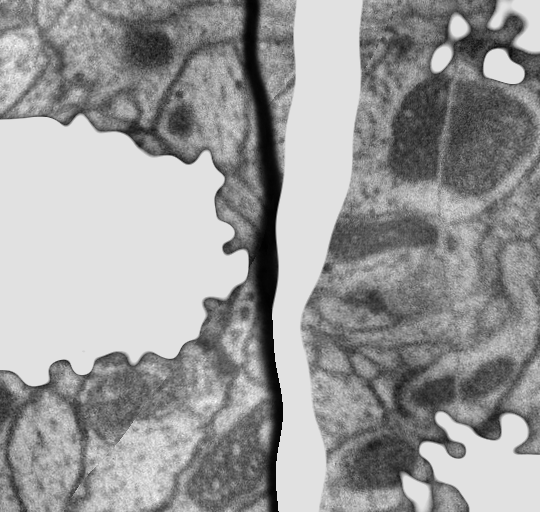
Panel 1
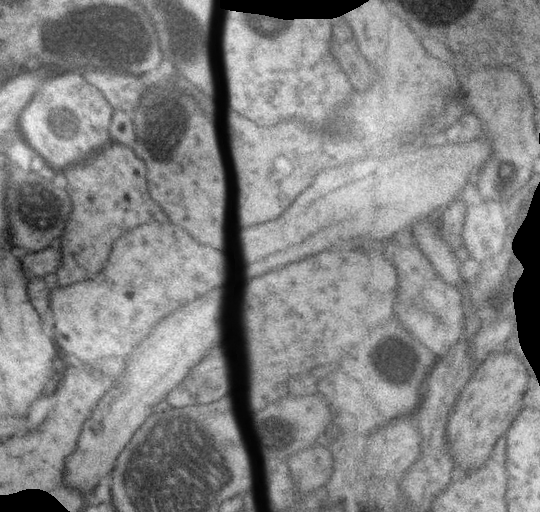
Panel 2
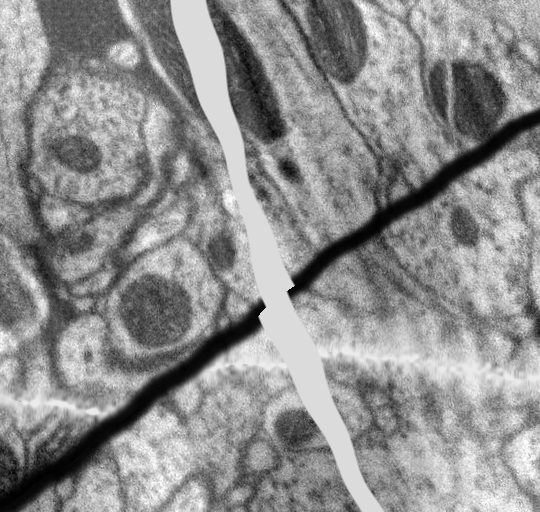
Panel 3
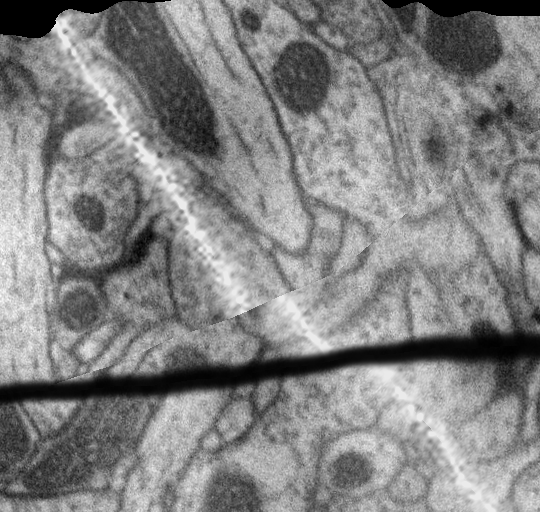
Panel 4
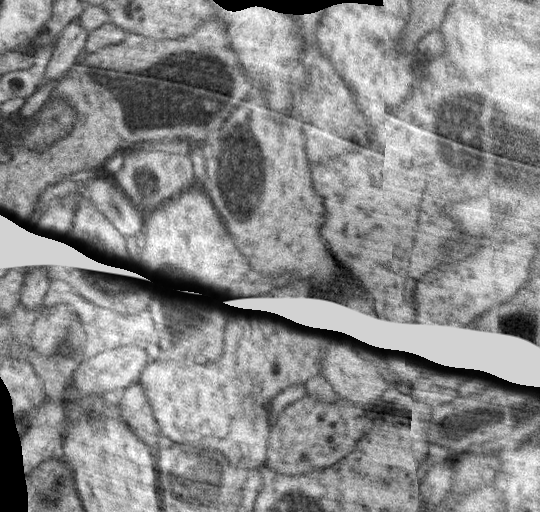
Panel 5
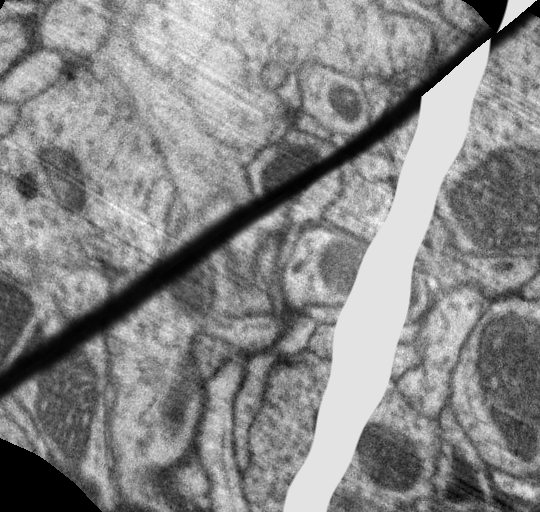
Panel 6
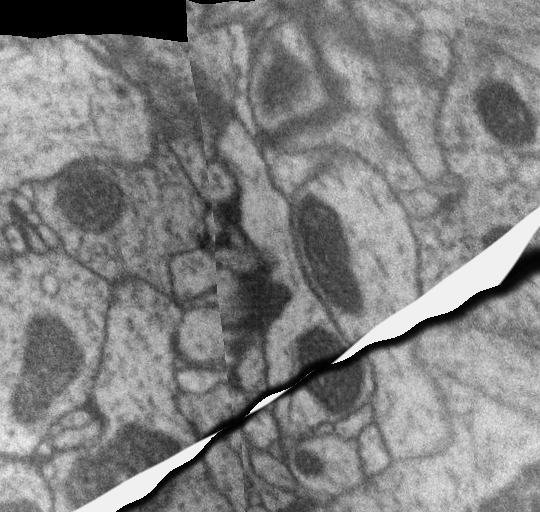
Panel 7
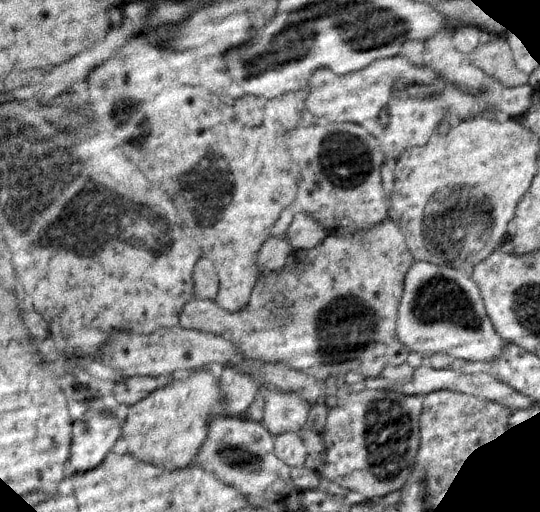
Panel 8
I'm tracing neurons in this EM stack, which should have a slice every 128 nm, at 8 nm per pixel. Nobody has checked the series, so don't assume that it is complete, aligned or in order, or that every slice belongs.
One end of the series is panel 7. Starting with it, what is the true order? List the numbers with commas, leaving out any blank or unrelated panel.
7, 6, 3, 4, 2, 5, 1, 8

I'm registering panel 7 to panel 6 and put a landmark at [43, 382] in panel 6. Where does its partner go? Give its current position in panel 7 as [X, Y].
[354, 28]

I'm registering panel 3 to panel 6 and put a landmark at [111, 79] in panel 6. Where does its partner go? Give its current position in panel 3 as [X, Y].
[486, 321]

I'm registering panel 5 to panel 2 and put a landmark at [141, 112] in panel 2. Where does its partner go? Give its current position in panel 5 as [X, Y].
[218, 179]

